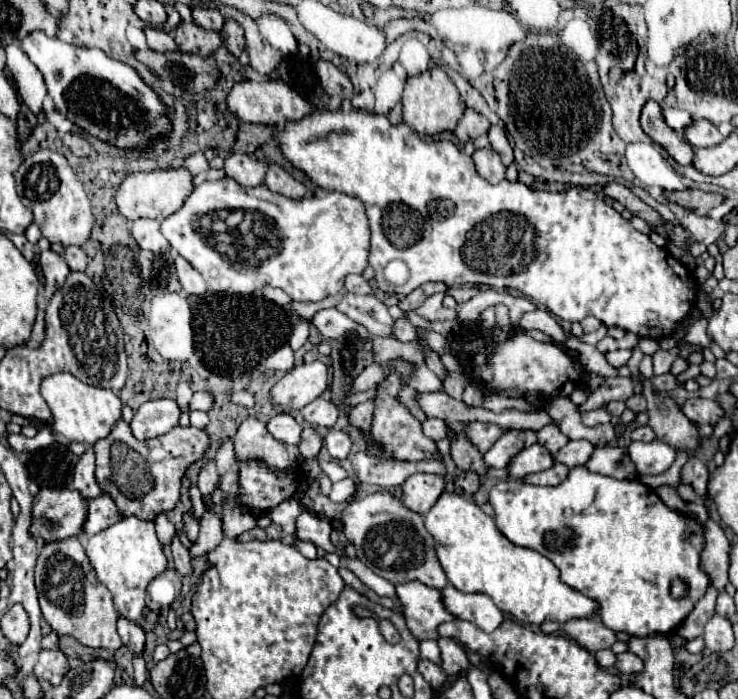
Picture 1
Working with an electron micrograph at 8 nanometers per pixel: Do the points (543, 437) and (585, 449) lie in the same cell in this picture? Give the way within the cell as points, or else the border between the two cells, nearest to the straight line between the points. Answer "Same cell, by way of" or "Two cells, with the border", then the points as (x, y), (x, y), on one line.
Two cells, with the border (555, 457), (558, 455), (558, 452), (564, 446), (566, 446), (566, 444), (568, 444), (569, 441)

